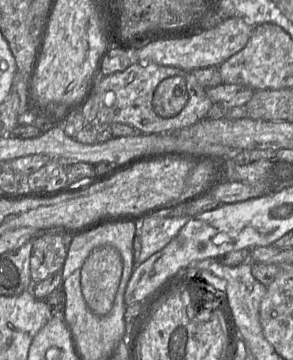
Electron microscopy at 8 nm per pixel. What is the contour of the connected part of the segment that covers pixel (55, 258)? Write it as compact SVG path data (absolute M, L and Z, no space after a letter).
M44 235L32 241L30 275L32 284L39 283L60 271L67 257L67 248L59 235Z

